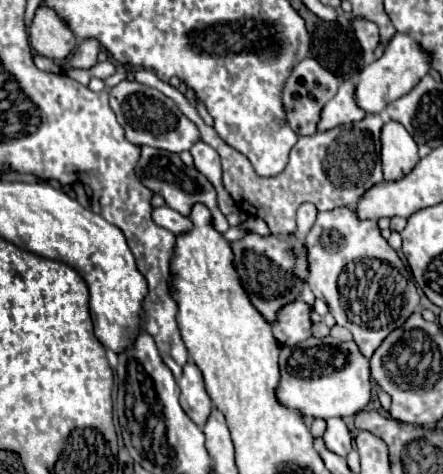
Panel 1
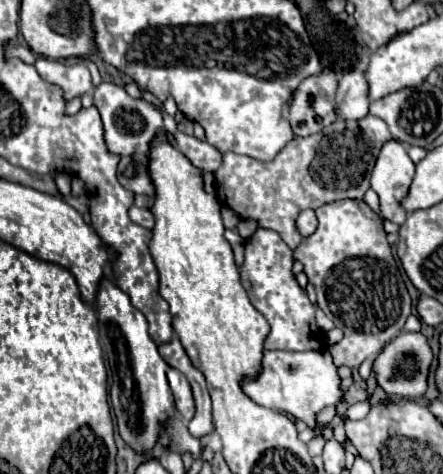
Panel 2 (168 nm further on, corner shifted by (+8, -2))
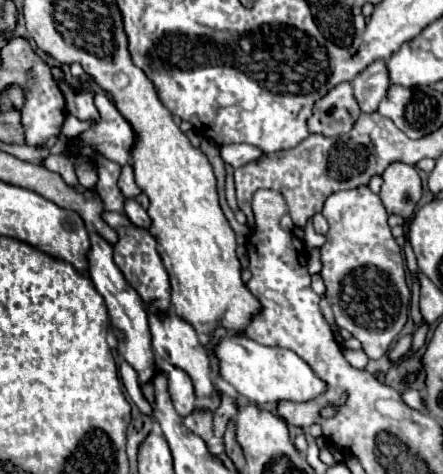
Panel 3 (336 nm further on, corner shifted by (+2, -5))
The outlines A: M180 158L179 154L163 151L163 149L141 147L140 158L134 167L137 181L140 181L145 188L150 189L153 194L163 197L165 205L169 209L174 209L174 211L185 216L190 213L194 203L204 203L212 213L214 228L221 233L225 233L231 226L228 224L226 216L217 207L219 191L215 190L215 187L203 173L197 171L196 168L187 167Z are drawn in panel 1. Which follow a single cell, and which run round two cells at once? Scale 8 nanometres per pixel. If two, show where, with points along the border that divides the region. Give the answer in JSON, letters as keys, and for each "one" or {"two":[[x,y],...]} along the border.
{"A":"one"}

